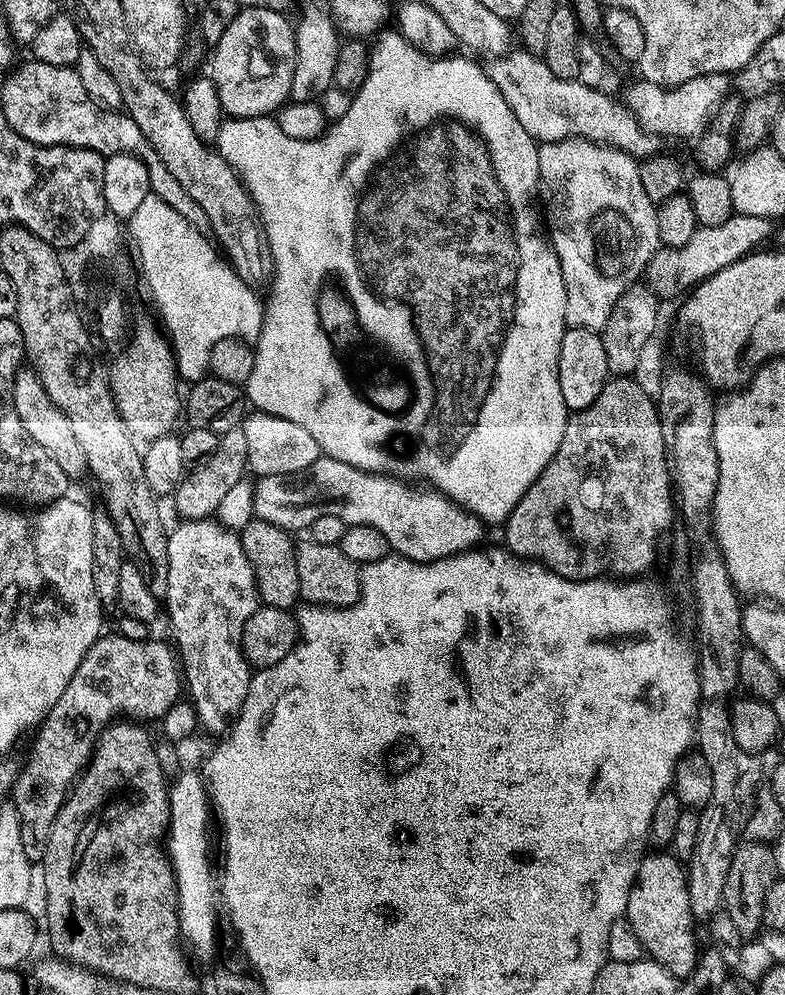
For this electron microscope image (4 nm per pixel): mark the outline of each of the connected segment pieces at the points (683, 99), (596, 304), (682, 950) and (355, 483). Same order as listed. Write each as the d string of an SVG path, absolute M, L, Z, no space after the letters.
M723 72L690 78L690 82L676 84L672 88L664 88L643 78L637 81L637 84L632 84L625 90L623 103L631 119L643 131L651 132L660 138L677 136L680 140L688 140L692 136L692 140L699 137L709 127L713 113L729 99L727 96L730 80Z
M559 140L549 144L540 144L538 147L538 174L540 175L539 199L542 201L542 216L546 221L546 232L550 237L552 249L556 252L558 262L562 266L562 282L566 286L566 318L565 325L568 328L591 328L602 330L610 318L610 310L626 294L628 288L633 287L645 275L645 268L662 241L658 234L658 218L656 217L657 205L646 194L646 186L642 186L642 174L640 164L625 152L619 152L616 148L610 148L606 144L596 144L592 140Z
M645 855L640 862L634 886L630 890L626 918L630 926L634 926L634 934L638 934L638 942L642 942L645 953L657 964L661 964L669 975L675 978L687 978L692 975L698 963L698 948L696 952L696 928L694 917L690 910L690 894L688 893L688 878L686 868L675 855L652 856Z
M321 454L302 472L259 477L254 484L253 510L255 519L270 522L289 534L296 534L299 528L311 529L314 518L322 518L322 514L334 514L349 525L374 526L386 536L393 553L421 562L457 556L483 541L480 539L486 528L477 516L431 486L419 488L408 482L382 472L363 472Z

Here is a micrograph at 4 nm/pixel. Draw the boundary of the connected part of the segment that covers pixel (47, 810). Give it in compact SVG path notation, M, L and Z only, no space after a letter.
M104 634L86 650L86 658L70 678L70 686L62 690L62 698L40 721L34 734L36 745L10 793L25 841L37 846L45 843L68 793L97 751L105 728L120 717L136 722L159 721L181 699L182 672L173 645L168 644L155 638L131 640L119 634Z

